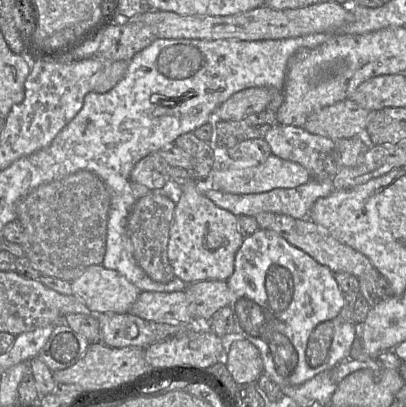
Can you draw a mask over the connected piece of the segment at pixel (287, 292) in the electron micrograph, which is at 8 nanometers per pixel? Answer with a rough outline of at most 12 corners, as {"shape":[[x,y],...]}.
{"shape":[[278,233],[245,237],[226,282],[232,339],[299,386],[350,358],[358,325],[308,364],[345,296],[328,267]]}

